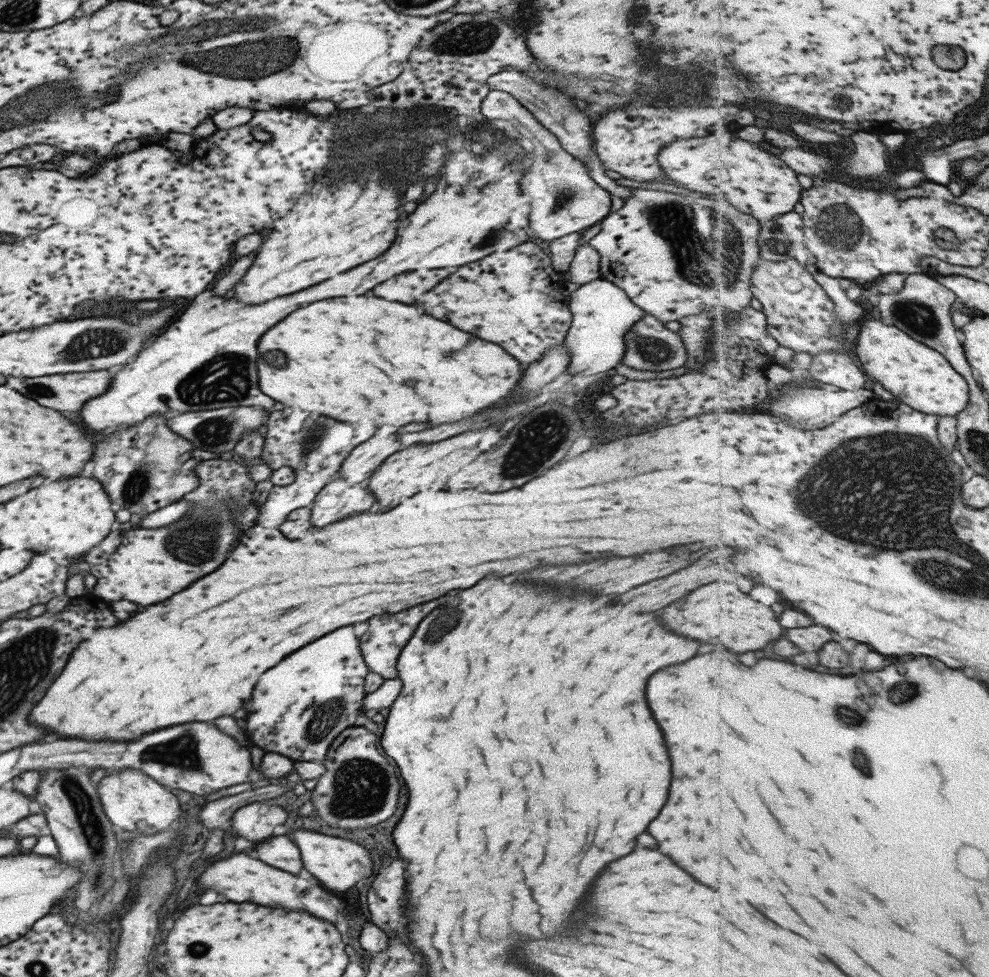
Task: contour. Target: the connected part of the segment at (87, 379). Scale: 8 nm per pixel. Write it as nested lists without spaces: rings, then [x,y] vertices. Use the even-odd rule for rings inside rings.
[[[96,370],[96,372],[52,374],[52,376],[44,376],[44,378],[14,378],[14,376],[10,376],[6,384],[12,386],[14,390],[18,390],[20,394],[40,402],[42,406],[48,406],[48,408],[54,408],[60,412],[78,412],[88,398],[100,396],[100,394],[104,394],[104,390],[109,389],[112,374],[113,372],[108,372],[108,370]]]

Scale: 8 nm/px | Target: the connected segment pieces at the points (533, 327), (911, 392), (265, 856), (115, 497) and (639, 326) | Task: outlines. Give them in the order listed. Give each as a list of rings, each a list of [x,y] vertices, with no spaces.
[[[524,242],[516,248],[489,254],[480,261],[459,268],[418,300],[422,308],[420,314],[432,314],[456,328],[482,326],[482,330],[468,334],[499,344],[517,358],[524,369],[565,340],[573,316],[569,297],[562,295],[560,289],[568,280],[563,273],[554,270],[551,258],[538,244]]]
[[[878,320],[866,321],[858,356],[864,362],[868,376],[874,382],[884,384],[892,394],[916,406],[916,410],[924,410],[926,414],[940,414],[940,416],[958,416],[970,404],[970,384],[968,380],[940,354],[938,350],[918,342],[898,326],[888,326]]]
[[[270,836],[268,840],[254,844],[254,852],[262,862],[268,862],[268,866],[276,866],[284,872],[298,874],[302,868],[300,850],[286,836]]]
[[[152,415],[138,424],[128,426],[118,435],[109,437],[107,442],[100,442],[94,454],[96,468],[92,476],[102,484],[112,504],[115,508],[127,508],[131,513],[139,514],[140,518],[163,506],[182,500],[182,496],[194,490],[199,483],[199,478],[193,470],[202,460],[192,457],[191,450],[195,446],[179,434],[172,432],[167,420],[162,416]]]
[[[644,313],[644,316],[624,334],[624,342],[626,348],[621,363],[636,370],[650,370],[650,372],[672,370],[683,366],[687,359],[686,347],[680,335],[669,330],[663,322],[648,313]]]

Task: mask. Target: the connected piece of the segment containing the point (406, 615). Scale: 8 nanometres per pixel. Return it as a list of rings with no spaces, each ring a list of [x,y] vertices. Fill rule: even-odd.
[[[432,600],[432,602],[424,602],[420,606],[414,606],[414,608],[408,608],[408,610],[402,610],[398,614],[382,614],[382,616],[372,616],[368,620],[368,632],[360,638],[360,648],[369,666],[369,670],[379,674],[383,679],[389,680],[398,678],[397,662],[402,649],[408,644],[410,638],[418,626],[418,622],[428,614],[432,612],[438,604],[442,604],[442,600]]]

